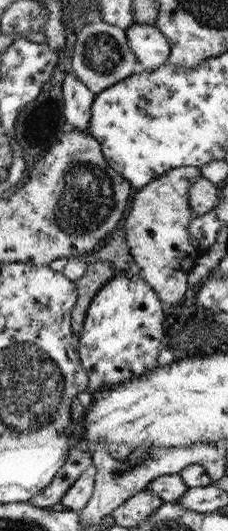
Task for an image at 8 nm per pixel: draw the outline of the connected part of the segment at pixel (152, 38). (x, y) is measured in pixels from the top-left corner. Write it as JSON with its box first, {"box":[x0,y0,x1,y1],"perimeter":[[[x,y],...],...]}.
{"box":[124,23,170,69],"perimeter":[[[132,23],[124,28],[128,47],[144,69],[158,68],[168,60],[170,46],[154,25]]]}

